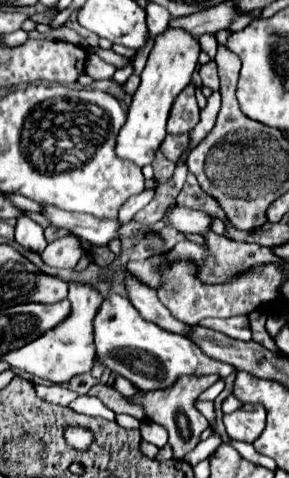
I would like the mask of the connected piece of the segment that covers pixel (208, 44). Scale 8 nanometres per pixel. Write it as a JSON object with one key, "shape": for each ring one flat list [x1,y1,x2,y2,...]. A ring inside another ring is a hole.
{"shape":[[212,33,204,34,199,38,199,42,200,42,202,51,208,54,211,60,214,60,217,53,217,48,218,48,218,44,215,39,215,34,212,34]]}

